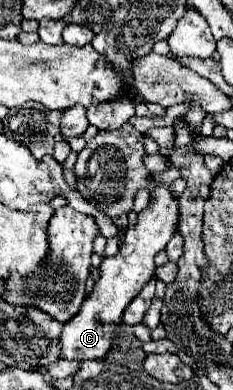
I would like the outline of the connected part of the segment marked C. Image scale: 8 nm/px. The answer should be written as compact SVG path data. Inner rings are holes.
M160 184L152 192L148 208L138 214L136 226L126 228L124 244L120 246L118 254L102 260L98 268L100 280L94 284L92 292L84 300L76 318L64 324L64 330L60 334L60 358L78 360L78 362L104 358L104 354L112 346L114 328L122 324L122 314L126 306L138 296L142 286L152 278L156 270L154 256L166 248L168 240L174 236L176 224L178 224L178 200L170 194L168 186Z

